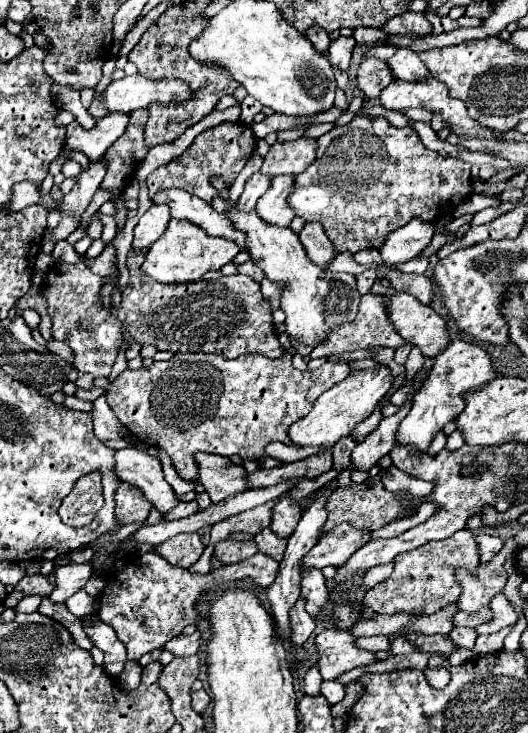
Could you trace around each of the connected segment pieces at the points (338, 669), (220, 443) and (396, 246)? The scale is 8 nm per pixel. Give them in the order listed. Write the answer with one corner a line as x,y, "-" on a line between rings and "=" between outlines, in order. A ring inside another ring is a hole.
325,629
317,635
315,645
319,649
319,671
323,679
335,679
345,671
377,661
373,651
359,649
355,637
343,629
=
177,353
169,361
153,361
149,367
125,369
107,387
107,403
119,421
129,429
129,433
143,445
163,449
173,461
175,471
185,481
197,481
199,465
195,453
207,451
217,455
239,455
243,459
255,459
263,455
263,447
269,441
287,443
285,431
289,423
301,419
309,413
317,395
325,393
337,381
347,377
347,369
335,363
325,363
317,371
299,371
291,363
291,355
285,353
279,359
269,359
257,353
245,353
235,359
227,359
219,353
=
411,219
405,227
393,231
385,243
379,247
379,253
385,263
399,265
417,257
433,237
433,223
421,223
421,219

